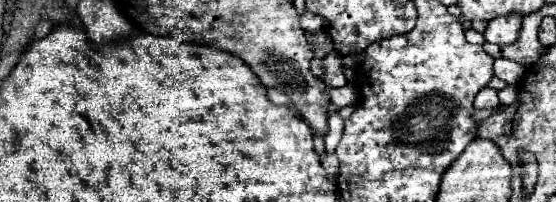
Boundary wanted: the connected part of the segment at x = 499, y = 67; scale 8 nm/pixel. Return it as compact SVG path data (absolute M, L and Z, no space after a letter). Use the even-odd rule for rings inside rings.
M498 58L498 60L494 62L494 74L496 74L498 78L506 80L508 84L516 84L516 82L522 78L524 70L526 70L526 68L524 68L522 64L512 62L512 60L506 60L506 58Z

